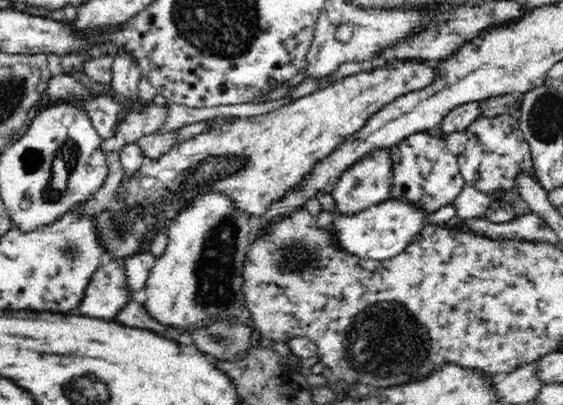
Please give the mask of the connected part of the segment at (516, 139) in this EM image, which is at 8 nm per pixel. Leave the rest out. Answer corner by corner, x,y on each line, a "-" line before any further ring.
510,114
500,115
494,119
479,116
464,131
467,133
468,141
464,151
457,156
457,162
465,185
484,193
498,189
504,191
514,189
514,179
522,169
532,174
532,158
528,142
520,131
519,121

